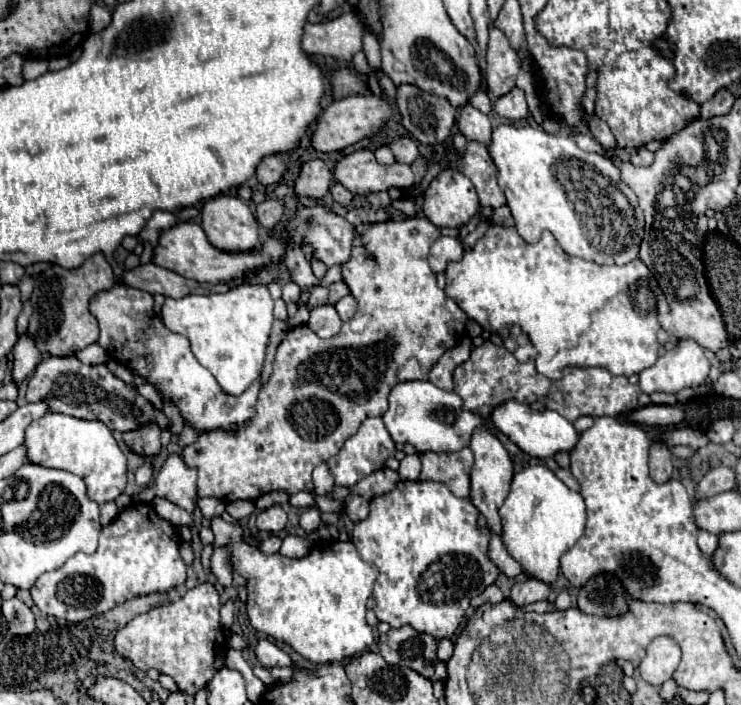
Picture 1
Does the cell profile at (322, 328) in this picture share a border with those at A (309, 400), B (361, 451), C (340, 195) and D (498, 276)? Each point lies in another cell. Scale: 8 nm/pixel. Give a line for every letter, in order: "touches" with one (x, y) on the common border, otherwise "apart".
A: touches (320, 336)
B: apart
C: apart
D: apart

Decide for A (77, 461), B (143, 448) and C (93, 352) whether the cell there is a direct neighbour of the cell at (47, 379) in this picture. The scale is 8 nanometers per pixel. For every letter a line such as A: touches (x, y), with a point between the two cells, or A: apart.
A: touches (83, 419)
B: touches (144, 425)
C: touches (87, 363)

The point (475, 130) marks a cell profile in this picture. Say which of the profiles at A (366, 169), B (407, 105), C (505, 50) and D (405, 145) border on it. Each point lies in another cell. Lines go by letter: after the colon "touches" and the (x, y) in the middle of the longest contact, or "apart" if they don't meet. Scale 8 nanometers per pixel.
A: apart
B: touches (455, 119)
C: apart
D: apart

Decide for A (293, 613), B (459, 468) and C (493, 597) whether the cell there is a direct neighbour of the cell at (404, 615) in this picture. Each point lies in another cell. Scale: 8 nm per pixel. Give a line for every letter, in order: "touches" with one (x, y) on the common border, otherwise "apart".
A: touches (367, 560)
B: touches (447, 486)
C: touches (481, 593)

